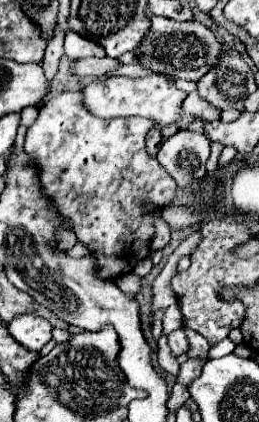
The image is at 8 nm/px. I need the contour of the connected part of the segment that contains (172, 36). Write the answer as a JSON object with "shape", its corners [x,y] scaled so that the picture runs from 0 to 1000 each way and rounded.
{"shape":[[[587,40],[579,69],[548,92],[548,107],[517,116],[533,149],[564,164],[587,164],[610,178],[641,178],[664,187],[734,187],[764,192],[842,149],[857,126],[857,107],[834,97],[826,78],[764,50],[664,50],[641,40]]]}

